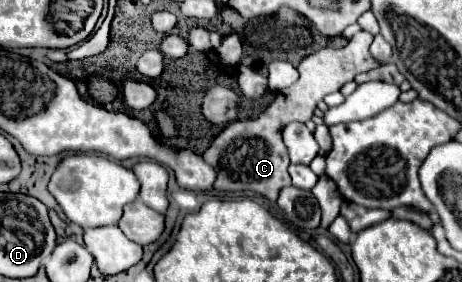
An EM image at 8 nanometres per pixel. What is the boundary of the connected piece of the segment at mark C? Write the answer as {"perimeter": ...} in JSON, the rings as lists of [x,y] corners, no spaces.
{"perimeter":[[[373,36],[358,38],[352,37],[348,45],[341,49],[324,47],[316,53],[312,53],[298,65],[300,79],[290,85],[284,91],[278,91],[272,105],[268,105],[260,117],[246,119],[246,121],[234,121],[224,131],[220,131],[212,145],[204,151],[204,161],[216,169],[216,181],[214,189],[218,191],[254,191],[270,201],[278,199],[280,189],[290,185],[288,175],[288,151],[286,145],[274,145],[274,141],[280,141],[284,125],[292,121],[306,123],[310,121],[316,103],[322,101],[328,93],[340,91],[340,87],[348,81],[352,81],[358,73],[370,71],[380,67],[380,63],[370,55],[370,45]]]}

